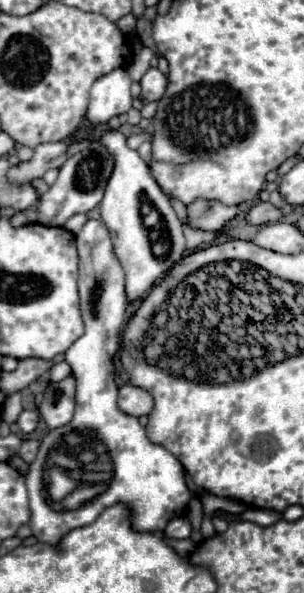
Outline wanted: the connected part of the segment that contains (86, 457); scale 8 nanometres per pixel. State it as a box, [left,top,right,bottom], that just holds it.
[26,220,190,544]

